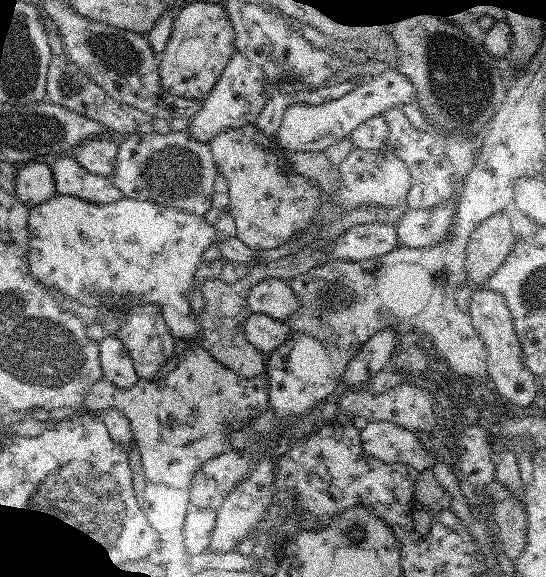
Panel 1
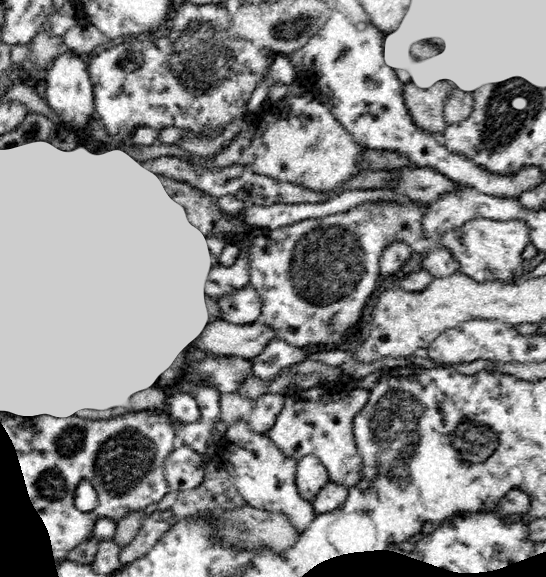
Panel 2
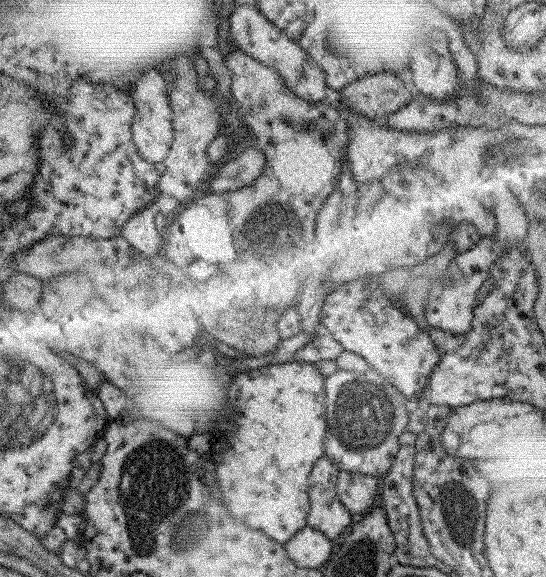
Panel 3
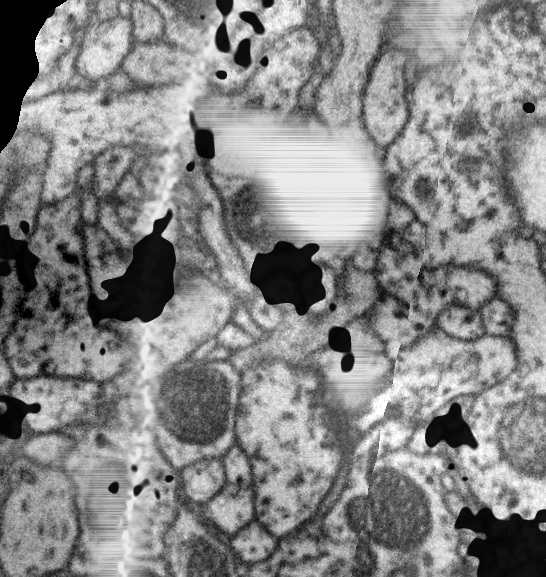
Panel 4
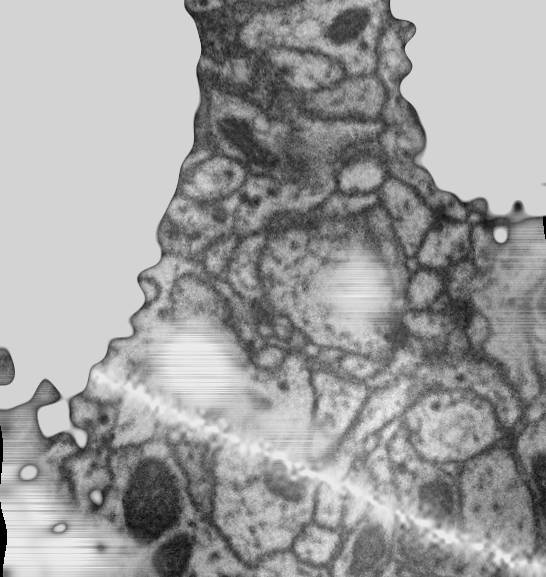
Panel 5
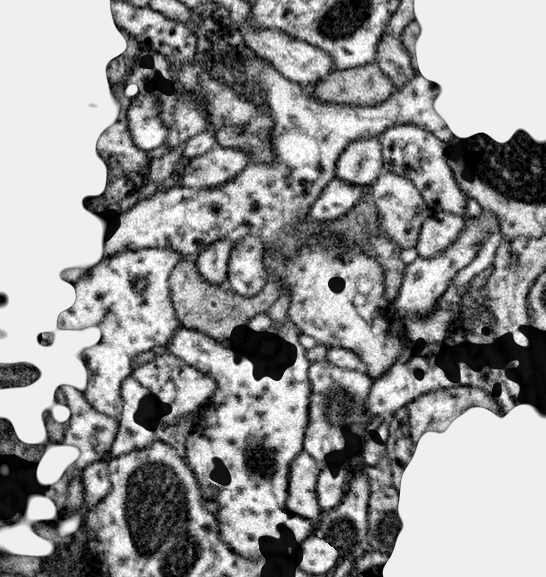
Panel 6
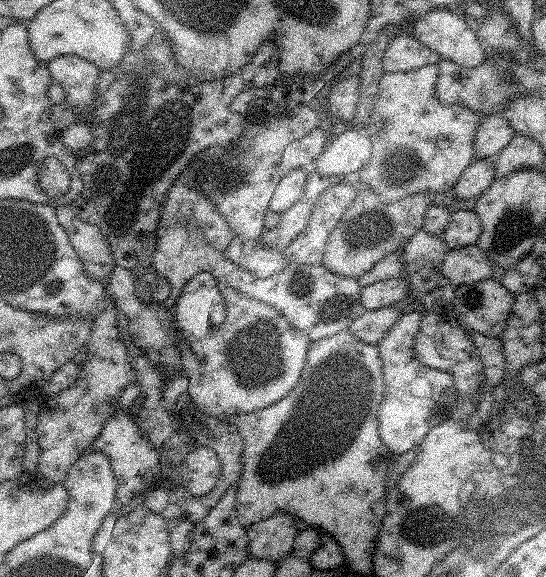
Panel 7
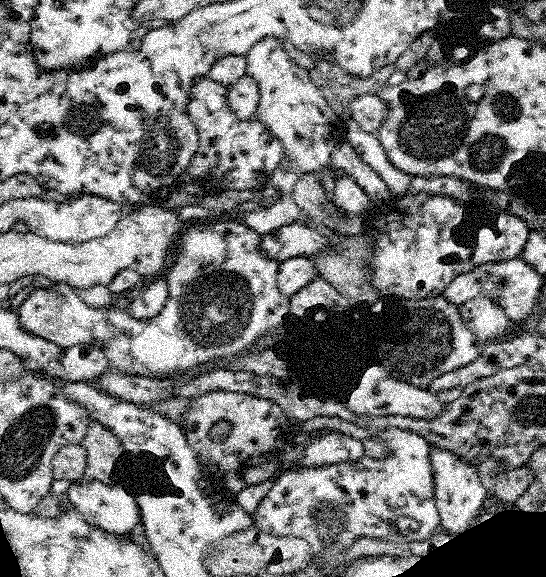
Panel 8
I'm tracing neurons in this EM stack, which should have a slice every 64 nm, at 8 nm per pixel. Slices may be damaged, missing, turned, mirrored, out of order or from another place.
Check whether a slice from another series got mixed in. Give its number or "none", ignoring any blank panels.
7

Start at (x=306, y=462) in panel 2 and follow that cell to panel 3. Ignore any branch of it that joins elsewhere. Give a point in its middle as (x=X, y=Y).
(x=65, y=296)

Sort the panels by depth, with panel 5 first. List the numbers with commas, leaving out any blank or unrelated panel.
5, 6, 1, 3, 4, 8, 2

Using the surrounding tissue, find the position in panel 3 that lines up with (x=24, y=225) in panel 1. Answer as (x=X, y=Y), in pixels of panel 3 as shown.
(x=268, y=541)

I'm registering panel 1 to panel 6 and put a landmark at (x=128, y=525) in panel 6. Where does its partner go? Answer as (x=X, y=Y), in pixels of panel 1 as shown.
(x=9, y=371)

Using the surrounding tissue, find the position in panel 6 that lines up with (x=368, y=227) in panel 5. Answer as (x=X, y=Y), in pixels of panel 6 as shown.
(x=365, y=220)

